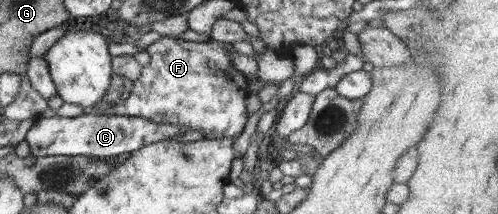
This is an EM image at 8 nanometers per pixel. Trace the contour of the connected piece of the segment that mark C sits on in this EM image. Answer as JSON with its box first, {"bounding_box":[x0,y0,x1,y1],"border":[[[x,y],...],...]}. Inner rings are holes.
{"bounding_box":[24,113,187,159],"border":[[[83,113],[77,117],[50,118],[40,117],[33,121],[33,126],[27,132],[24,140],[28,142],[30,154],[35,157],[70,155],[87,156],[89,158],[113,159],[120,154],[135,152],[143,145],[171,139],[177,134],[187,132],[179,125],[159,124],[145,118],[133,116],[115,116],[115,114],[96,115]]]}

